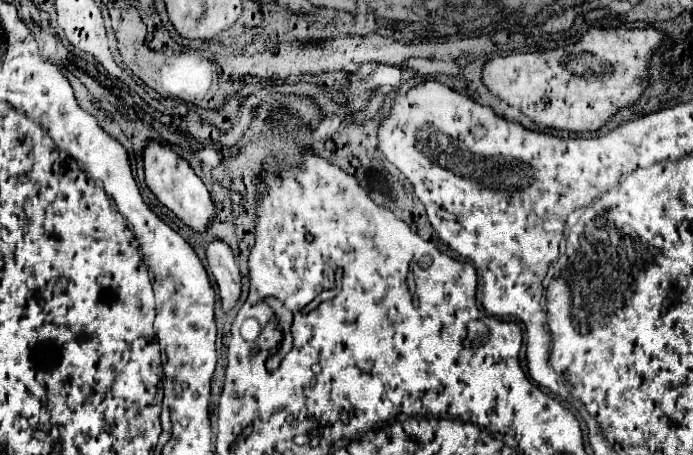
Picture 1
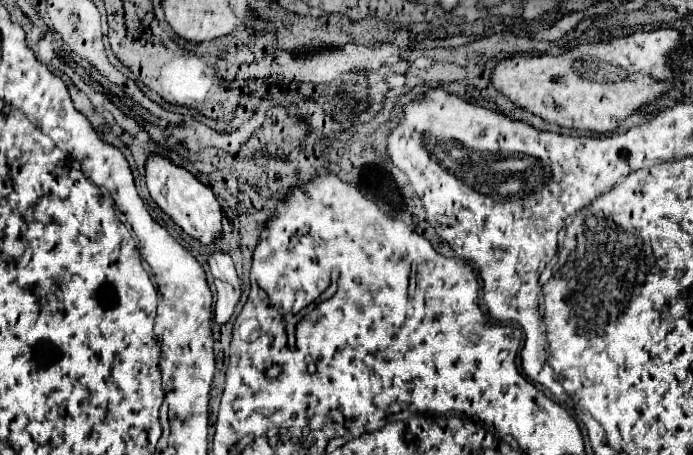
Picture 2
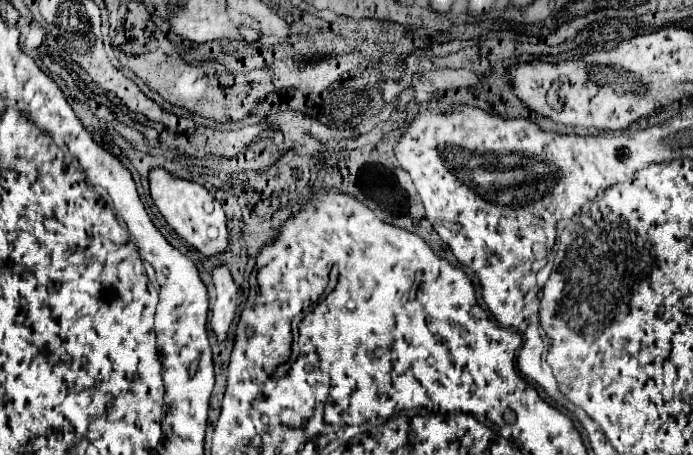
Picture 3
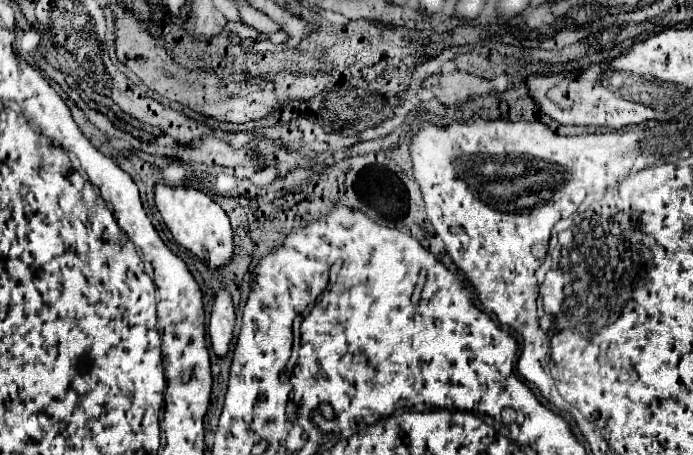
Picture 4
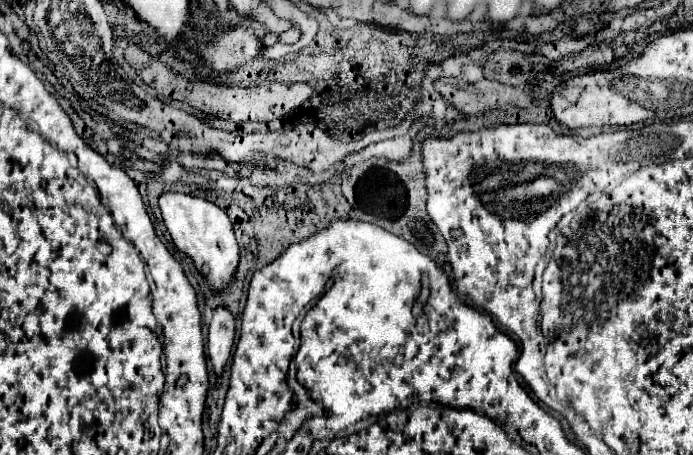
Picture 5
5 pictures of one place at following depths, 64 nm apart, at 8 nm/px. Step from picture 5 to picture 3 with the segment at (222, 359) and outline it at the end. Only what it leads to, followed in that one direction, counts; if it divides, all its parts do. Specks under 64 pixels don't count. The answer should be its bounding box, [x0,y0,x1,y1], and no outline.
[210,266,238,342]

